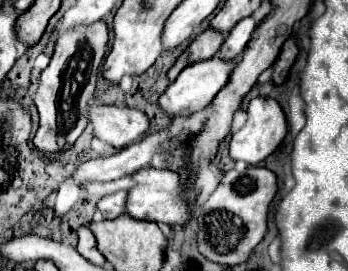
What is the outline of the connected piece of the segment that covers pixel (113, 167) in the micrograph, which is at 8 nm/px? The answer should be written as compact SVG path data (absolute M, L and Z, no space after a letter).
M169 130L145 136L141 142L131 144L129 148L119 150L107 158L95 158L79 164L73 174L73 180L81 184L89 182L111 182L121 176L129 176L145 166L149 166L151 156L169 146Z

